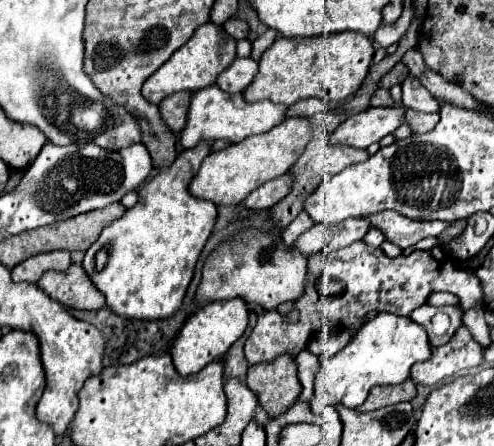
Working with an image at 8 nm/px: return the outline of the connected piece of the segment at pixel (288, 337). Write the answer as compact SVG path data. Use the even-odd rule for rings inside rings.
M267 310L265 314L257 316L257 324L245 342L245 358L247 358L249 366L261 364L261 362L271 362L271 360L279 358L281 354L291 354L295 358L301 350L305 350L303 346L307 346L307 340L309 338L301 338L301 336L297 338L297 326L291 326L277 310Z

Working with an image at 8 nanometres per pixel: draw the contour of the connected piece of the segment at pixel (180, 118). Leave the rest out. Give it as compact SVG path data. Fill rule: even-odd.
M175 92L175 94L167 96L165 100L161 100L161 104L159 104L161 120L167 124L167 128L173 134L179 134L185 128L189 100L191 100L191 92Z

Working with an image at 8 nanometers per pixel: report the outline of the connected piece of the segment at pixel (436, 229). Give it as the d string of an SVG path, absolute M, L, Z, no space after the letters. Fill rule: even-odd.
M385 210L365 219L371 222L371 226L381 228L385 238L401 248L413 246L415 242L427 236L439 236L447 226L451 226L451 222L439 222L439 220L437 222L411 220L407 216L401 216L397 210Z

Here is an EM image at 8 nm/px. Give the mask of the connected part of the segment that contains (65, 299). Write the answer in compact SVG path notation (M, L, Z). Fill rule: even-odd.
M71 264L65 272L49 270L41 276L37 286L67 308L99 310L105 306L105 296L97 292L81 264Z

